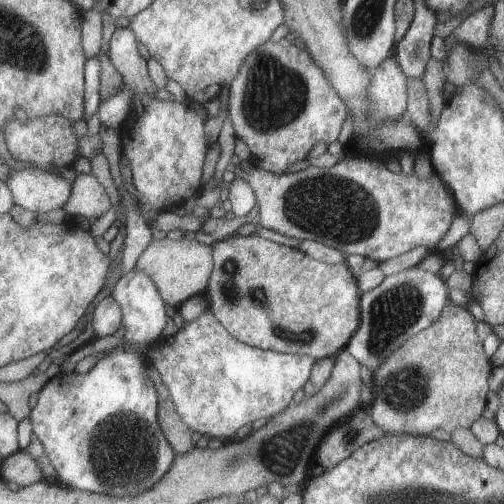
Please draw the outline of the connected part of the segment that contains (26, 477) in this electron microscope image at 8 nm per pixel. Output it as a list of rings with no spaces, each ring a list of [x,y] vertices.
[[[20,450],[2,462],[4,468],[3,478],[8,482],[16,482],[22,487],[32,486],[46,479],[40,462],[27,450]]]

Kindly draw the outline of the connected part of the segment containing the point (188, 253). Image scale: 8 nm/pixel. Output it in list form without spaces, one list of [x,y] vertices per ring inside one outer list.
[[[165,237],[162,240],[154,239],[148,244],[148,248],[140,254],[136,268],[154,282],[164,302],[178,310],[185,300],[206,294],[213,264],[212,245],[191,241],[186,237],[177,241]]]

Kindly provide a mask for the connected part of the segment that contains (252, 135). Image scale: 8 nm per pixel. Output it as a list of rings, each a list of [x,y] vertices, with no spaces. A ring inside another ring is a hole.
[[[285,37],[278,42],[268,39],[244,60],[238,76],[231,84],[229,102],[235,136],[248,145],[253,165],[277,175],[286,174],[290,165],[306,160],[310,150],[318,142],[332,144],[338,140],[346,120],[346,104],[342,102],[334,86],[328,82],[326,73],[320,70],[320,66],[312,60],[306,49],[298,48]]]

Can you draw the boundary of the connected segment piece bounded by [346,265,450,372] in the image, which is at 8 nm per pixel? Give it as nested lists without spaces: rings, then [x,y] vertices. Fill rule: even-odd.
[[[415,267],[387,276],[382,284],[361,294],[360,326],[347,344],[347,350],[362,366],[371,372],[398,350],[408,338],[436,322],[449,300],[450,288],[439,274]]]

